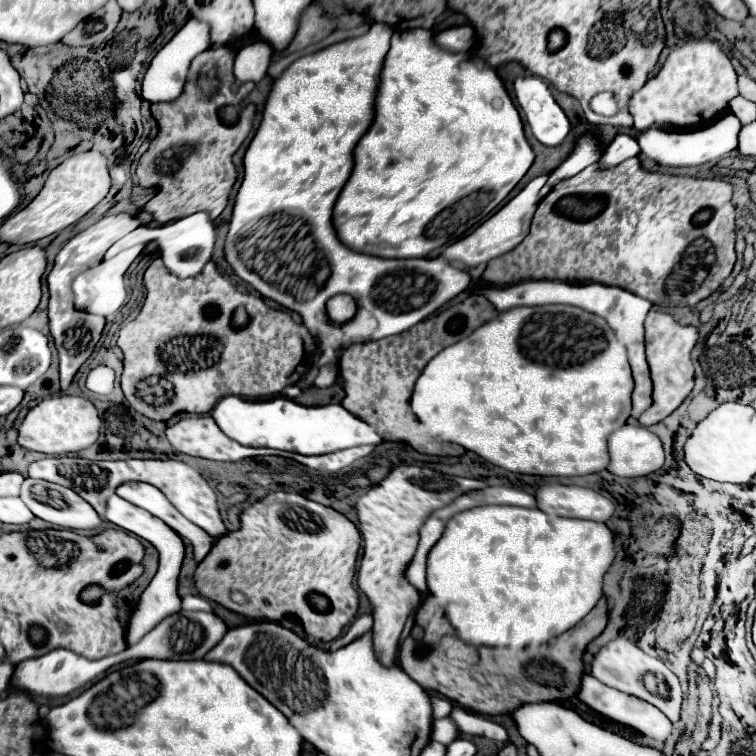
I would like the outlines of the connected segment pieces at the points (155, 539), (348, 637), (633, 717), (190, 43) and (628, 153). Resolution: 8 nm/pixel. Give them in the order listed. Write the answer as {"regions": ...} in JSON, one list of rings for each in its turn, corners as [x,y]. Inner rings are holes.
{"regions":[[[[112,494],[112,496],[108,498],[106,516],[104,516],[104,518],[106,518],[108,522],[116,524],[118,528],[126,530],[126,532],[132,532],[134,536],[140,536],[140,538],[148,540],[148,542],[158,550],[158,554],[160,554],[158,572],[156,572],[156,576],[152,578],[150,586],[142,592],[140,602],[138,602],[134,614],[130,616],[130,626],[128,626],[128,638],[126,638],[126,640],[128,640],[128,646],[132,646],[132,644],[136,644],[144,634],[148,634],[148,632],[154,628],[154,624],[158,624],[158,622],[162,622],[166,616],[172,616],[172,614],[176,614],[176,612],[182,610],[182,598],[180,598],[180,594],[178,594],[178,578],[180,578],[180,568],[182,568],[184,552],[186,552],[186,550],[184,550],[182,538],[180,538],[168,524],[164,524],[160,518],[152,516],[150,512],[146,512],[146,510],[142,510],[142,508],[130,504],[130,502],[126,502],[126,500],[122,500],[122,498],[116,496],[116,494]]],[[[370,614],[358,616],[358,618],[352,622],[352,626],[348,628],[348,632],[346,632],[342,638],[338,638],[338,640],[334,640],[334,642],[332,642],[332,650],[338,650],[338,648],[342,648],[342,646],[350,644],[352,640],[360,638],[362,634],[366,634],[366,632],[370,630],[370,620],[372,620],[372,616],[370,616]]],[[[582,674],[580,690],[578,690],[576,696],[578,696],[578,700],[580,700],[582,704],[586,704],[590,710],[594,710],[594,712],[598,712],[598,714],[602,714],[602,716],[606,716],[606,718],[618,722],[618,724],[630,726],[630,728],[642,732],[644,736],[654,738],[654,740],[664,742],[664,740],[668,738],[668,734],[672,732],[672,722],[670,722],[658,708],[654,708],[652,704],[648,704],[648,702],[644,702],[644,700],[640,700],[640,698],[634,698],[634,696],[630,696],[630,694],[622,694],[622,692],[618,692],[618,690],[614,690],[614,688],[610,688],[610,686],[606,686],[606,684],[602,684],[600,680],[596,680],[596,678],[590,676],[590,674]]],[[[190,18],[176,34],[174,38],[156,52],[156,56],[152,58],[144,80],[142,80],[142,98],[148,100],[150,104],[154,102],[174,102],[182,96],[184,86],[186,86],[186,76],[188,76],[188,68],[190,62],[204,50],[210,48],[210,24]]],[[[618,134],[608,144],[606,154],[598,164],[602,164],[604,168],[612,168],[612,166],[616,166],[616,164],[620,164],[620,162],[624,162],[624,160],[628,160],[632,156],[638,156],[638,154],[640,154],[640,148],[638,148],[636,138],[632,138],[628,134]]]]}

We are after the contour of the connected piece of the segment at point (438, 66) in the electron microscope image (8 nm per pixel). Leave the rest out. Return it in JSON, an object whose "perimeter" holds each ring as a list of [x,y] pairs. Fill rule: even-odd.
{"perimeter":[[[412,28],[412,30],[396,30],[392,36],[390,50],[384,58],[384,66],[380,72],[380,84],[376,92],[376,106],[374,106],[374,122],[368,132],[360,138],[354,148],[354,168],[352,174],[342,188],[336,206],[334,206],[334,228],[338,232],[338,240],[348,246],[350,250],[378,256],[378,258],[424,258],[432,250],[442,248],[448,242],[456,242],[468,234],[472,234],[482,222],[486,222],[500,202],[516,188],[516,184],[526,176],[530,166],[534,164],[534,152],[524,136],[522,118],[508,96],[502,80],[494,72],[494,68],[476,56],[466,56],[466,52],[450,52],[436,44],[434,32],[426,28]]]}

